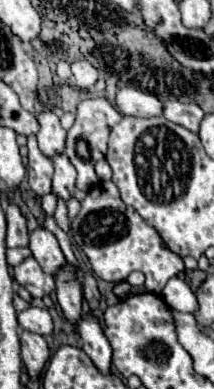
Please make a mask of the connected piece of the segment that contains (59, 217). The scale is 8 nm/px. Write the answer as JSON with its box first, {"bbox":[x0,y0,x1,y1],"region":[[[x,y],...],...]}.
{"bbox":[55,198,71,232],"region":[[[57,198],[55,220],[57,220],[57,224],[59,224],[59,226],[61,226],[65,232],[69,232],[69,228],[71,228],[71,222],[69,222],[69,218],[67,218],[67,202],[65,202],[63,198]]]}

